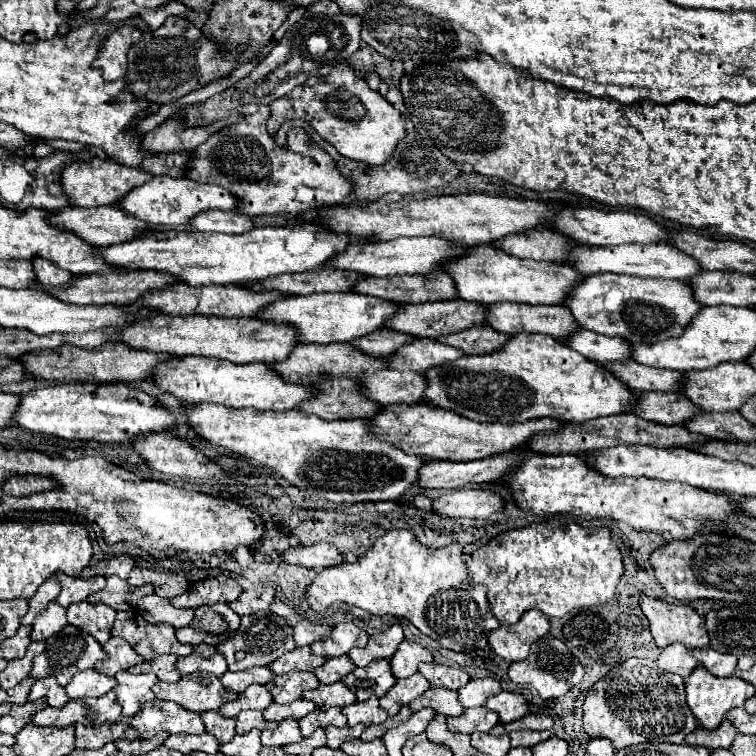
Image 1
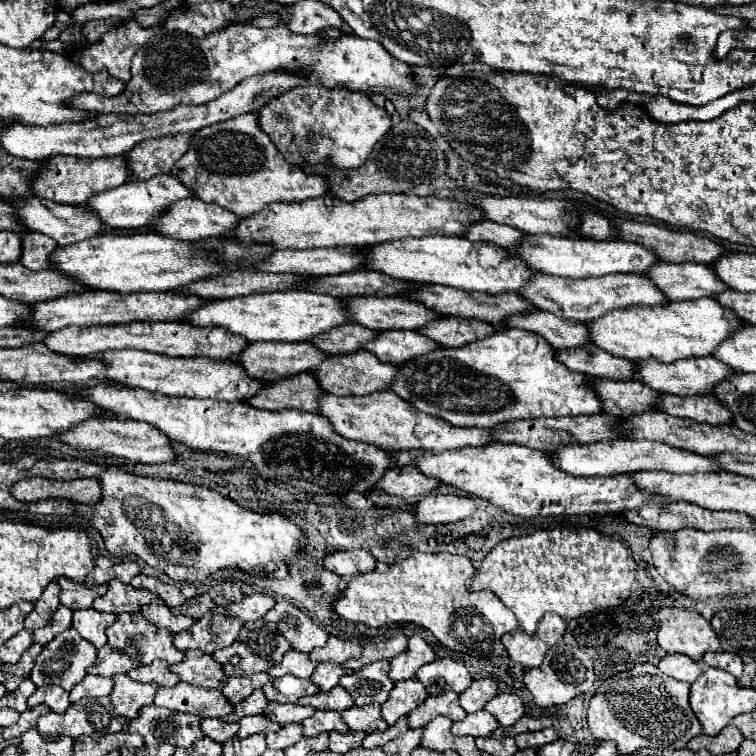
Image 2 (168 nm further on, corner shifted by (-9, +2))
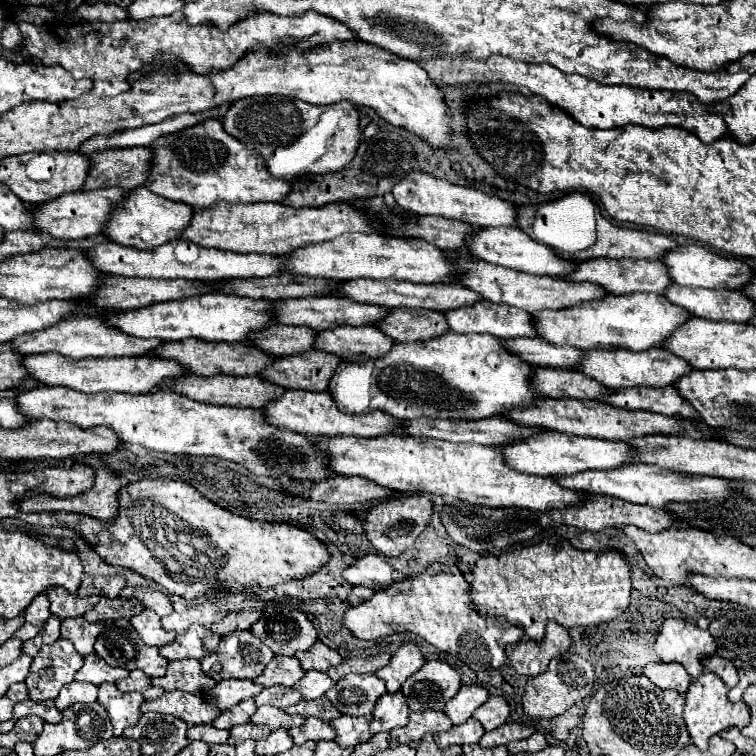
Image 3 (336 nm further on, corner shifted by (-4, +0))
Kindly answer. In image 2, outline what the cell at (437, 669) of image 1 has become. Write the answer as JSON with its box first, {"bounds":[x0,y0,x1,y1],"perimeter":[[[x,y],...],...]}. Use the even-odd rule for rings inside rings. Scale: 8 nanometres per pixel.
{"bounds":[415,658,471,694],"perimeter":[[[437,658],[421,666],[415,678],[425,686],[427,694],[443,694],[447,690],[459,694],[471,684],[471,674],[467,668],[451,658]]]}

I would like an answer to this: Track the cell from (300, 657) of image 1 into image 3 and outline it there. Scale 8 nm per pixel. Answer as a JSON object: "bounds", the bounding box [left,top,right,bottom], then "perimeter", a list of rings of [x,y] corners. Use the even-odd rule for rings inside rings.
{"bounds":[256,656,304,686],"perimeter":[[[274,656],[272,662],[264,668],[264,672],[256,678],[260,686],[294,686],[304,676],[300,662],[290,656]]]}

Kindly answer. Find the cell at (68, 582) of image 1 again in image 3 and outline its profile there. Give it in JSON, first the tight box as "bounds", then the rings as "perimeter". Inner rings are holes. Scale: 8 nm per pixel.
{"bounds":[46,586,100,618],"perimeter":[[[52,586],[46,590],[48,598],[50,598],[50,612],[64,618],[74,618],[74,616],[82,616],[88,608],[92,608],[100,596],[86,596],[80,598],[76,594],[66,592],[60,586]]]}

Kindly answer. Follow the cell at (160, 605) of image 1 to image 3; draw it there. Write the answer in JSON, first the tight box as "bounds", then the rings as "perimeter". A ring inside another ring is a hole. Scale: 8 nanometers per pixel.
{"bounds":[130,610,176,648],"perimeter":[[[144,610],[136,616],[132,616],[130,624],[134,626],[134,630],[140,634],[144,644],[148,644],[148,646],[160,648],[160,646],[164,646],[176,638],[176,632],[166,632],[162,628],[160,616],[156,616],[156,612],[152,612],[152,610]]]}

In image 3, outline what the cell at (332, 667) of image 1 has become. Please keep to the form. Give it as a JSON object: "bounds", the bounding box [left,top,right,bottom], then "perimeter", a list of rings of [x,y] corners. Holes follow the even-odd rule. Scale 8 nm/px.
{"bounds":[294,670,336,700],"perimeter":[[[308,670],[302,680],[298,684],[294,684],[304,700],[316,700],[320,696],[326,694],[328,688],[332,688],[336,682],[326,674],[326,672],[318,672],[318,670]]]}

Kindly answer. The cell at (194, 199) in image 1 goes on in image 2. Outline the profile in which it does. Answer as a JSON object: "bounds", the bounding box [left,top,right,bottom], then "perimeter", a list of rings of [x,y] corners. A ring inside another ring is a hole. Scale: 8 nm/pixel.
{"bounds":[83,174,195,230],"perimeter":[[[159,174],[145,182],[129,182],[129,184],[117,186],[117,188],[109,188],[105,192],[97,192],[91,198],[87,198],[87,202],[83,206],[87,210],[95,212],[105,226],[125,230],[125,228],[145,228],[155,216],[165,212],[173,202],[177,202],[181,198],[195,198],[195,196],[175,176]]]}

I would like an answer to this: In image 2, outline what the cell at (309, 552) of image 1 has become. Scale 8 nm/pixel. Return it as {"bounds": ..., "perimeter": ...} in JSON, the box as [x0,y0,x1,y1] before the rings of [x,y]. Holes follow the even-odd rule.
{"bounds":[323,550,375,578],"perimeter":[[[345,550],[345,552],[335,552],[323,558],[323,566],[343,578],[357,576],[357,574],[367,574],[375,570],[375,556],[369,550]]]}

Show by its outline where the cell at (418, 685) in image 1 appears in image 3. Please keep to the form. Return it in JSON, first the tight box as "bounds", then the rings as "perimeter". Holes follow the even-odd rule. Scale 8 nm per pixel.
{"bounds":[370,692,410,734],"perimeter":[[[394,692],[394,694],[384,694],[378,702],[376,702],[376,708],[372,712],[374,720],[370,724],[372,732],[378,734],[378,732],[384,732],[384,730],[394,730],[398,726],[404,726],[408,722],[408,716],[410,716],[410,710],[408,710],[408,704],[406,704],[406,698],[402,692]]]}

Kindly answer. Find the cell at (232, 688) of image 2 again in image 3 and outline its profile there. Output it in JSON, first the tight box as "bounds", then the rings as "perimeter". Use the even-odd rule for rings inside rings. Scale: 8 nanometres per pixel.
{"bounds":[206,680,262,710],"perimeter":[[[222,680],[212,688],[212,692],[208,692],[206,700],[216,704],[220,710],[228,710],[258,692],[262,692],[262,688],[254,680]]]}

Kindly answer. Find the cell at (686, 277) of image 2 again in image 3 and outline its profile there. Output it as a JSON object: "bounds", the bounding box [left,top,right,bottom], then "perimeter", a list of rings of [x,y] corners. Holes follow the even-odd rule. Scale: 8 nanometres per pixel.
{"bounds":[568,258,674,294],"perimeter":[[[596,258],[580,264],[568,280],[574,282],[598,282],[600,286],[608,288],[610,294],[630,294],[630,292],[654,292],[654,294],[664,294],[674,280],[668,274],[666,264],[660,260],[632,260],[632,258],[620,258],[620,260],[608,260],[608,258]]]}

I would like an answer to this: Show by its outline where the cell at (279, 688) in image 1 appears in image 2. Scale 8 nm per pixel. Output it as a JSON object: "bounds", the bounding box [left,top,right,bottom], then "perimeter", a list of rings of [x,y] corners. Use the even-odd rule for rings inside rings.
{"bounds":[261,674,319,704],"perimeter":[[[291,674],[275,678],[273,682],[269,682],[269,686],[263,686],[261,690],[271,702],[293,702],[293,704],[299,702],[299,698],[303,696],[319,692],[319,688],[311,680],[301,680]]]}

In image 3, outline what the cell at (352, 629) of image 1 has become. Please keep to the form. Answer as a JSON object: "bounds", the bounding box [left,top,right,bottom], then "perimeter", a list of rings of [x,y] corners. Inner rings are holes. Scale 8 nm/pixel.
{"bounds":[296,640,342,672],"perimeter":[[[320,640],[310,650],[298,652],[296,658],[300,660],[304,670],[320,670],[320,672],[326,672],[330,666],[338,666],[342,662],[342,656],[336,650],[322,644]]]}

